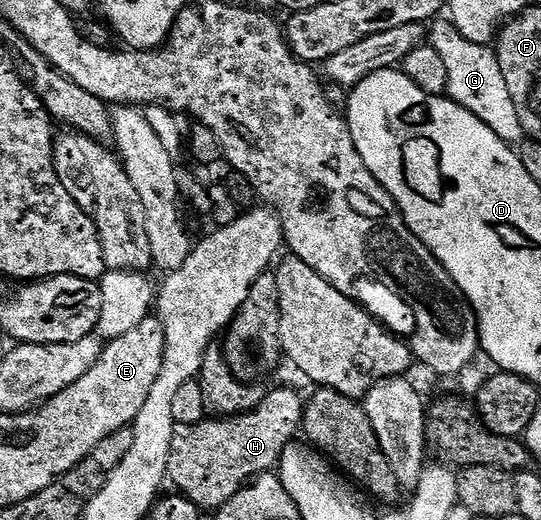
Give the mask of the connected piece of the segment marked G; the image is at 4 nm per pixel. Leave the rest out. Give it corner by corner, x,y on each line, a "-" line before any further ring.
437,18
430,24
430,47
438,50
442,62
446,62
449,100
461,104
470,114
474,114
498,138
507,144
516,146
525,139
524,128
520,125
518,110
514,110
514,98
510,98
510,89
506,86
506,78
502,78
502,66
498,66
495,51
489,45
470,42
470,38
462,38
462,34
453,26
451,19

